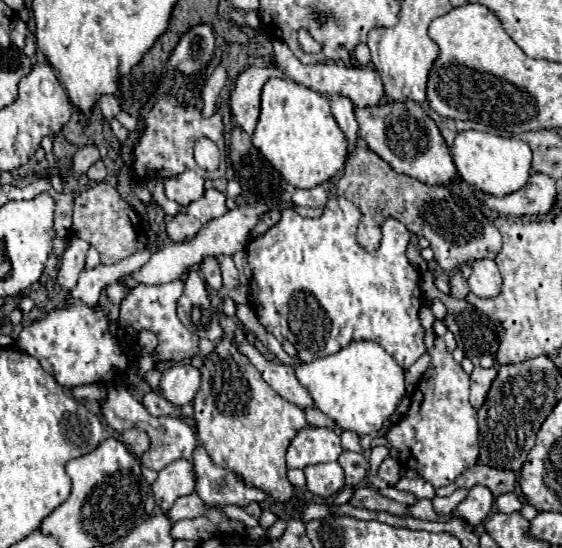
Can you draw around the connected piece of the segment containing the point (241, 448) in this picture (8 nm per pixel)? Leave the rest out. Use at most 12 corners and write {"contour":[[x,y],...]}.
{"contour":[[230,339],[200,367],[198,441],[278,503],[306,427]]}

